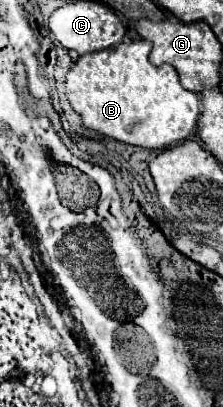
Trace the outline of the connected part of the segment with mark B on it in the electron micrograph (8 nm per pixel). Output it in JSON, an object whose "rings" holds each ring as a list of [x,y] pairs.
{"rings":[[[137,40],[129,44],[121,42],[119,46],[113,46],[109,50],[85,54],[75,62],[75,66],[67,74],[65,86],[67,86],[67,98],[73,110],[83,118],[85,128],[147,150],[167,148],[185,142],[191,136],[201,112],[199,96],[181,86],[179,74],[173,66],[169,64],[163,64],[161,68],[153,66],[149,62],[149,52],[151,52],[151,44],[147,40]]]}

